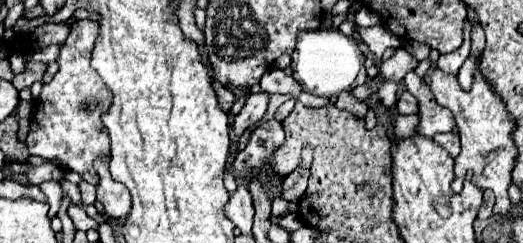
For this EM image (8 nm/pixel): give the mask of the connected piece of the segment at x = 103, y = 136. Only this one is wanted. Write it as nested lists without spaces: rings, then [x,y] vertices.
[[[80,20],[72,24],[70,36],[60,48],[58,72],[44,84],[36,100],[36,112],[30,124],[26,146],[30,154],[58,160],[68,170],[78,172],[86,182],[98,186],[100,178],[94,170],[94,160],[110,158],[110,140],[100,116],[110,106],[110,94],[96,70],[90,66],[92,48],[98,40],[98,24],[94,20]]]

